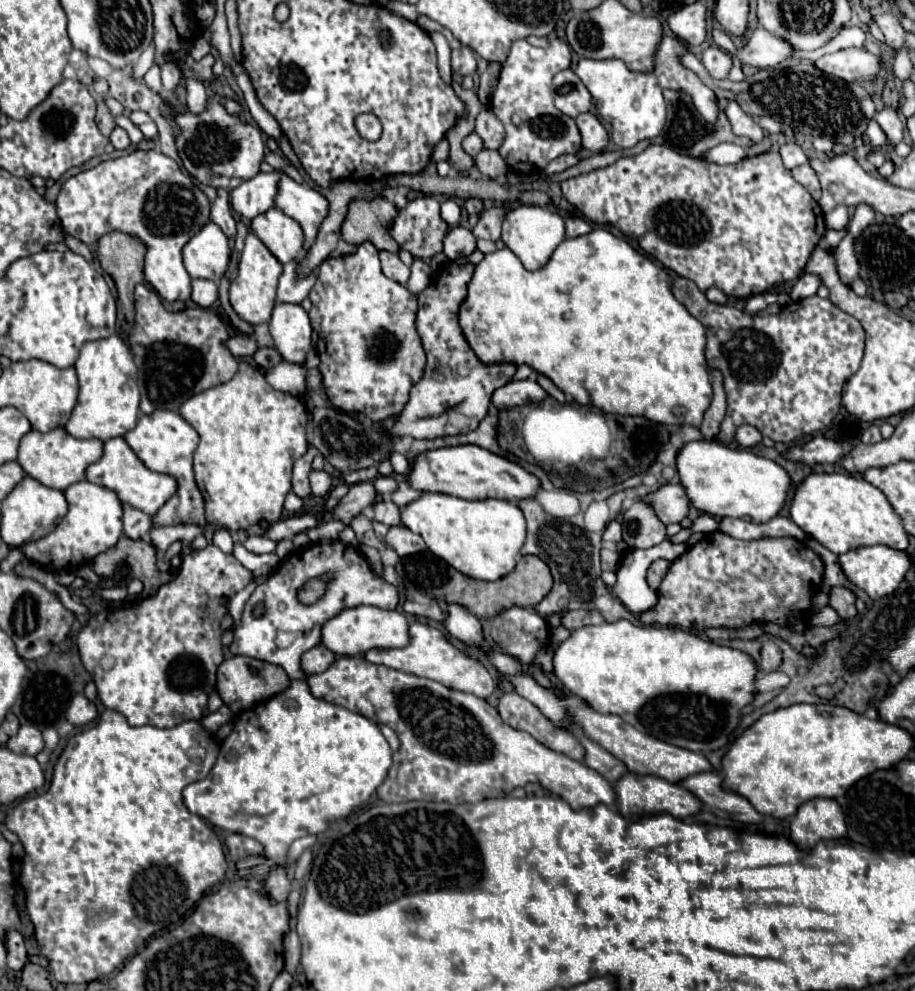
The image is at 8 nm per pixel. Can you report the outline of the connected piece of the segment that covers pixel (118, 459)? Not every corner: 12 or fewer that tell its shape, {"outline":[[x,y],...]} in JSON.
{"outline":[[123,437],[87,467],[99,483],[147,515],[177,491],[173,475],[143,465]]}

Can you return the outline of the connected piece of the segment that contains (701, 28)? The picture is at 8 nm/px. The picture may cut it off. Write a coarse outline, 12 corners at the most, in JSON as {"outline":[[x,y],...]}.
{"outline":[[697,1],[673,13],[669,27],[685,45],[707,35],[707,7]]}

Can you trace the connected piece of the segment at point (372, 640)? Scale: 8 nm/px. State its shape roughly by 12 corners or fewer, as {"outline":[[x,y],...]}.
{"outline":[[355,607],[323,625],[337,655],[405,647],[409,623],[399,611]]}

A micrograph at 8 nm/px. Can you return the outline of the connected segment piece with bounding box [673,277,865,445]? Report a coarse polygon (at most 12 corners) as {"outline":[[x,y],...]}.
{"outline":[[817,295],[777,315],[715,305],[707,329],[727,415],[775,443],[827,427],[863,359],[861,323]]}

